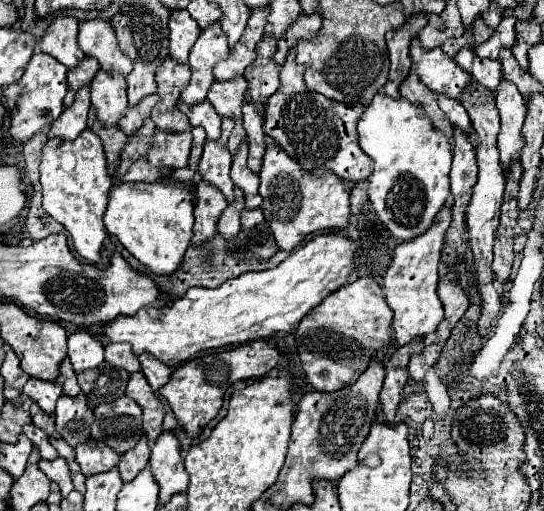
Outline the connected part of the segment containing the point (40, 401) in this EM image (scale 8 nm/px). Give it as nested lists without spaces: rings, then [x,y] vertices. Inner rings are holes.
[[[30,378],[22,392],[30,396],[46,414],[54,414],[56,400],[62,396],[62,386],[58,382],[44,382],[38,378]]]

